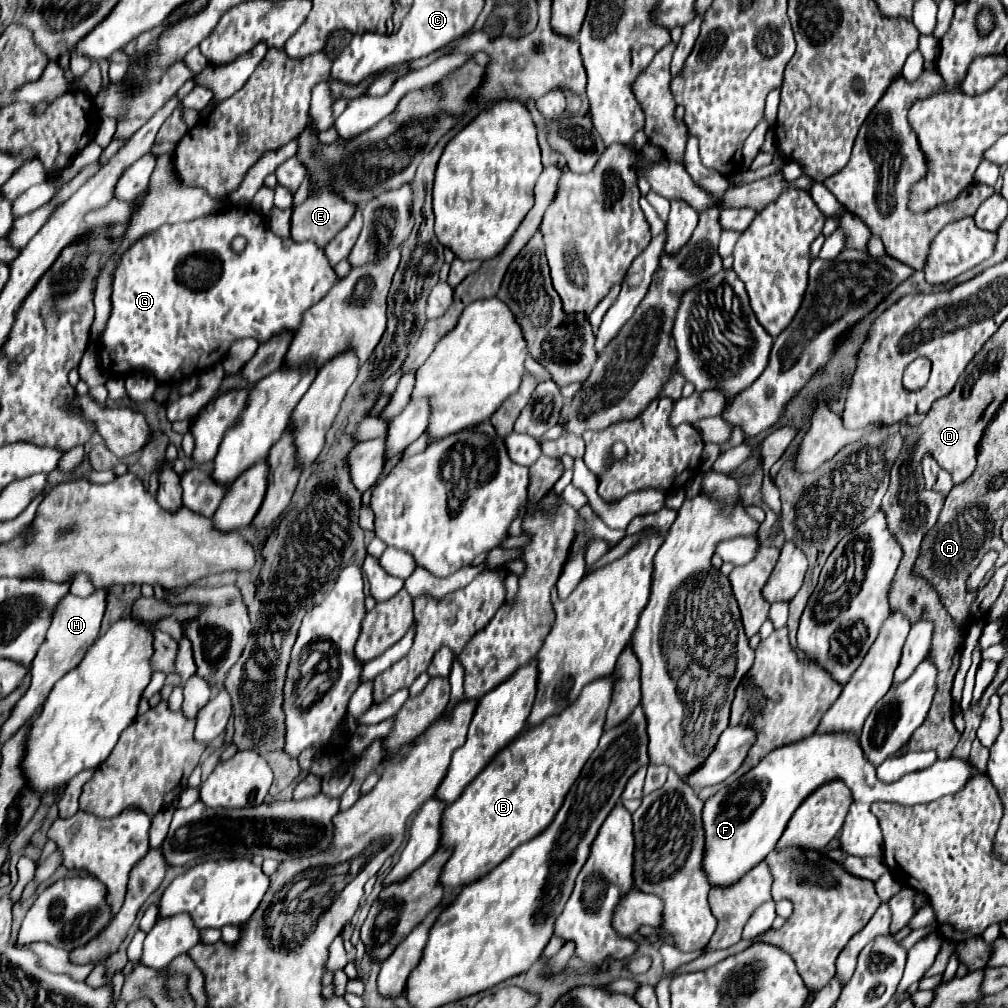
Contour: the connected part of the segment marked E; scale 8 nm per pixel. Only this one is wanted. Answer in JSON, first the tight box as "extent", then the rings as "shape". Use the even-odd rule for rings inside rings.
{"extent":[291,192,357,248],"shape":[[[315,192],[307,200],[293,208],[291,216],[291,238],[309,240],[313,238],[321,248],[351,220],[357,204],[335,196],[335,192]]]}

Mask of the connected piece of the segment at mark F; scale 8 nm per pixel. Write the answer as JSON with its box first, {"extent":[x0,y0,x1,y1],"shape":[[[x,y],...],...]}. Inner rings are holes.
{"extent":[703,732,973,886],"shape":[[[829,732],[811,734],[789,746],[781,746],[767,754],[755,768],[735,780],[731,786],[719,790],[705,802],[703,826],[705,826],[705,858],[703,868],[709,884],[729,886],[745,876],[753,866],[765,860],[781,838],[789,818],[801,806],[801,802],[831,780],[843,780],[853,792],[853,802],[842,826],[840,837],[843,852],[851,856],[881,856],[881,830],[877,818],[869,806],[879,800],[897,802],[905,806],[933,802],[941,796],[959,792],[973,774],[973,766],[959,758],[937,760],[925,770],[911,772],[895,784],[877,780],[875,766],[865,758],[859,738],[853,732]]]}

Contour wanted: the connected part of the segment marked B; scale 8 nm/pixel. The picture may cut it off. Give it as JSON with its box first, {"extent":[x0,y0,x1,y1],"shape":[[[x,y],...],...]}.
{"extent":[441,676,613,888],"shape":[[[613,676],[589,682],[567,710],[523,730],[497,752],[491,764],[463,790],[459,800],[445,808],[441,844],[453,848],[453,854],[441,874],[443,886],[457,888],[475,882],[501,864],[517,846],[529,842],[551,824],[569,788],[579,778],[583,764],[597,748],[611,704],[613,684]]]}

